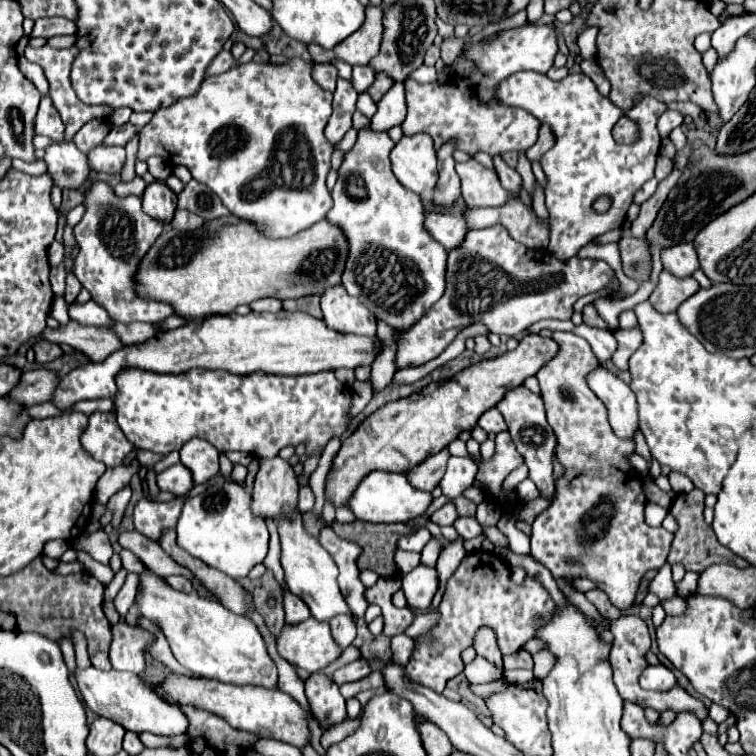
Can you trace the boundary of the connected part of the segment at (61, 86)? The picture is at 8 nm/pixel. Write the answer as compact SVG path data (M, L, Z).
M43 46L43 48L25 48L25 52L23 52L23 56L29 60L29 62L35 62L35 64L39 64L41 68L43 68L43 72L45 72L45 76L47 76L47 80L49 80L49 92L51 92L51 98L53 98L53 104L55 104L55 108L59 110L59 114L61 114L61 120L63 120L63 124L65 124L65 142L69 142L69 140L73 140L73 136L77 134L77 130L83 126L83 124L87 124L87 122L91 122L91 120L107 120L111 114L113 114L113 108L109 108L109 106L87 106L87 104L83 104L79 98L77 98L77 94L75 94L75 90L73 90L73 86L71 86L71 78L69 78L69 74L71 74L71 64L73 64L73 60L75 60L75 56L79 54L79 50L77 48L65 48L65 50L55 50L55 48L51 48L51 46Z

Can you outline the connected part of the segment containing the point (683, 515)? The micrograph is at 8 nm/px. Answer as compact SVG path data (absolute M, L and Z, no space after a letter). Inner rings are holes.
M697 488L693 492L687 494L677 494L671 506L671 514L677 520L677 532L673 534L673 542L671 542L671 552L669 552L669 564L681 562L685 566L685 570L691 572L703 572L703 568L713 566L713 564L733 564L737 568L747 568L749 564L745 560L739 560L739 556L735 556L731 550L723 548L713 532L713 528L703 520L703 498L705 494L699 492Z

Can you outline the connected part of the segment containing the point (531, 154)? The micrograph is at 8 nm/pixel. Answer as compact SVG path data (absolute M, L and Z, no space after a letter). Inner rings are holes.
M543 124L541 130L539 130L539 138L537 138L537 142L525 152L527 160L529 160L529 162L537 162L537 160L539 160L539 158L553 146L553 140L555 140L555 136L551 134L551 128L549 128L547 124Z

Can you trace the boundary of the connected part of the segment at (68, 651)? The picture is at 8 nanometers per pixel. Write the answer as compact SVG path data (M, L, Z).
M61 638L57 644L59 644L59 648L61 648L61 652L63 652L63 658L67 668L70 674L72 674L76 668L76 657L75 650L73 650L73 644L71 644L71 640L67 640L67 638Z

